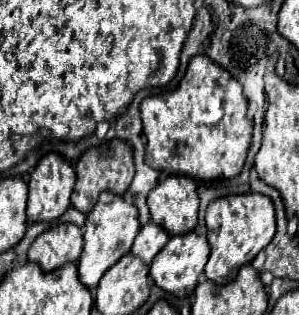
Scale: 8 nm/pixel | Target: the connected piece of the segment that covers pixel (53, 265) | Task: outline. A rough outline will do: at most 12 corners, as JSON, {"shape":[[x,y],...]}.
{"shape":[[56,223],[38,235],[28,261],[44,271],[78,261],[82,229]]}

